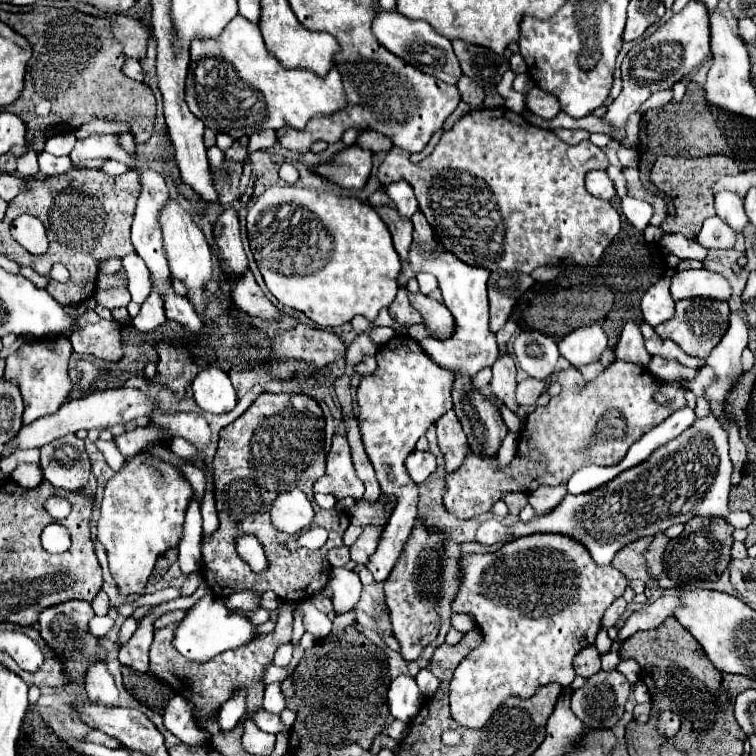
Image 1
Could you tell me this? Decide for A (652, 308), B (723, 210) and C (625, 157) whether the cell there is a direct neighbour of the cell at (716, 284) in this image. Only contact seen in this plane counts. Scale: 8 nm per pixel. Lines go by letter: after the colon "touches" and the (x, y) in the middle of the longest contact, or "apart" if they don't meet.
A: touches (669, 289)
B: apart
C: apart

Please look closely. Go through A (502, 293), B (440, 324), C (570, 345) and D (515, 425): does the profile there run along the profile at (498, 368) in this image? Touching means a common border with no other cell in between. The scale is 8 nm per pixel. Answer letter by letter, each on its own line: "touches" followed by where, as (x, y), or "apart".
A: apart
B: apart
C: apart
D: touches (507, 407)

